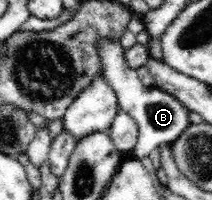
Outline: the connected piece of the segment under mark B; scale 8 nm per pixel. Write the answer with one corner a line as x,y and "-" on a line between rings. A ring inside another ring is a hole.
100,43
100,59
104,62
103,76
115,91
118,107
128,112
138,124
139,136
131,156
142,160
149,156
150,151
163,144
171,145
188,129
190,122
190,109
185,107
176,96
162,90
162,88
146,86
138,77
137,70
126,67
124,61
125,50
120,43

